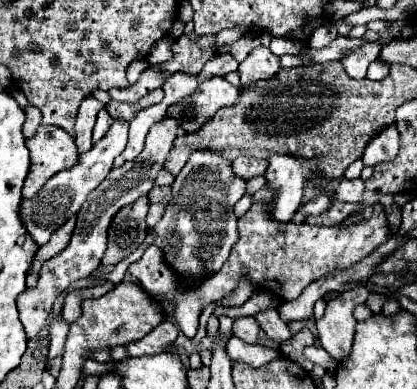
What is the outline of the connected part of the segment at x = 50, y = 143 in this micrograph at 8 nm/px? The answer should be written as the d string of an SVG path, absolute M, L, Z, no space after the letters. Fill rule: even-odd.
M38 127L36 135L26 141L26 147L30 151L30 173L26 177L22 195L26 199L34 199L42 185L50 177L54 177L58 171L70 169L78 165L78 151L72 135L66 135L66 131L58 131L60 127Z

